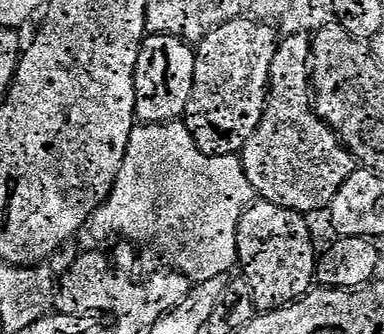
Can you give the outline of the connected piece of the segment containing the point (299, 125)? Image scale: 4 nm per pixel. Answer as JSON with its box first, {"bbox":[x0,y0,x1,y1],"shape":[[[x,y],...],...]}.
{"bbox":[240,33,356,215],"shape":[[[310,33],[289,34],[278,46],[270,68],[270,87],[266,110],[254,134],[240,150],[244,175],[255,194],[276,207],[313,215],[318,208],[329,206],[336,191],[354,174],[356,162],[337,133],[318,116],[312,104],[312,37]]]}

